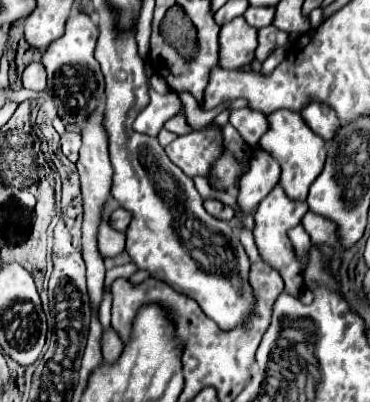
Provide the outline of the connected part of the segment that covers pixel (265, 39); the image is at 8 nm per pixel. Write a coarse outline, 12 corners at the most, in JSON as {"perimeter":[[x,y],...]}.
{"perimeter":[[274,25],[258,31],[256,61],[266,57],[288,41]]}

